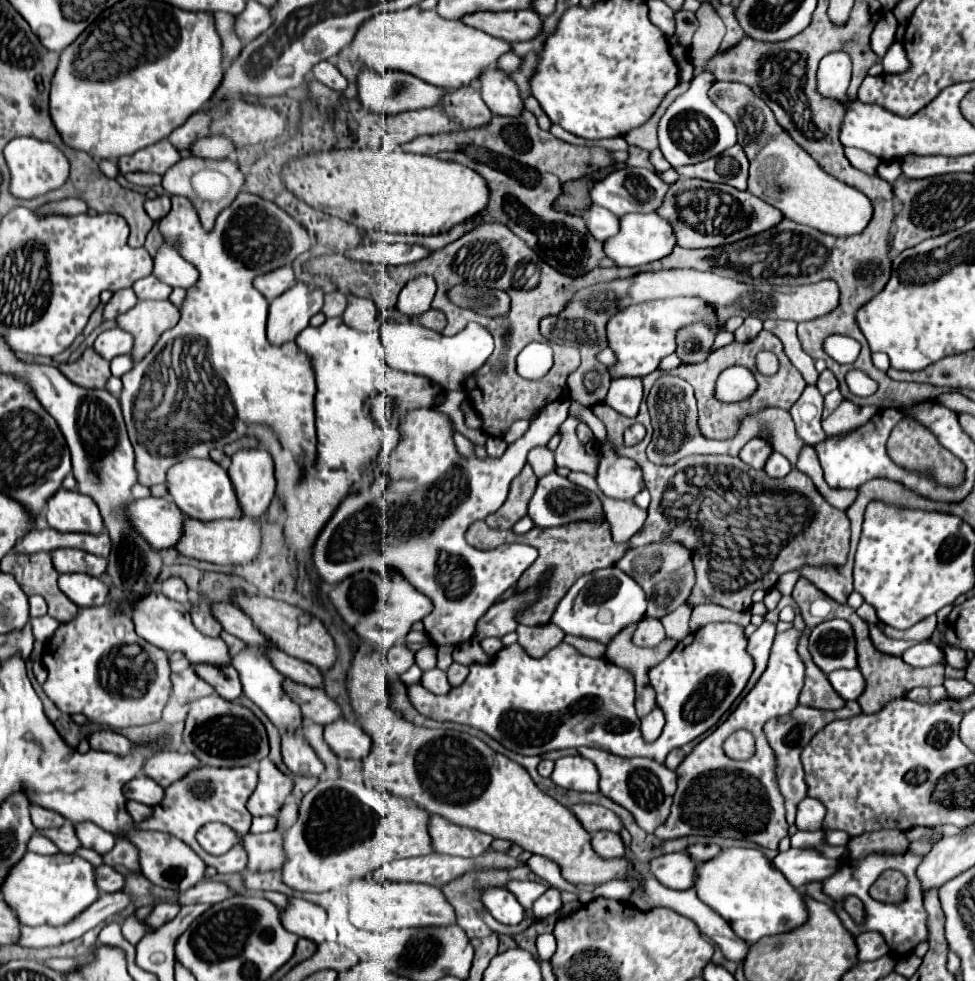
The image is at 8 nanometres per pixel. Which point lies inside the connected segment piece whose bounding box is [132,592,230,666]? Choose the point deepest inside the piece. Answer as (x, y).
(163, 622)

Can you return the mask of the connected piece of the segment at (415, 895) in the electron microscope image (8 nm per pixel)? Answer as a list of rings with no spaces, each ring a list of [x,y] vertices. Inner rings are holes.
[[[356,880],[348,888],[350,898],[350,922],[362,930],[384,928],[444,928],[456,924],[456,912],[448,904],[440,888],[420,884],[396,884],[396,882],[372,882]]]

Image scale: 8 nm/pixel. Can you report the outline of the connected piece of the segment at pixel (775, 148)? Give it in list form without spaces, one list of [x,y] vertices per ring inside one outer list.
[[[714,82],[710,88],[710,98],[734,120],[738,128],[738,144],[750,160],[750,194],[780,208],[784,216],[798,214],[794,216],[798,224],[812,226],[820,232],[848,236],[868,226],[872,218],[870,200],[862,192],[856,192],[848,184],[820,170],[820,166],[816,166],[816,162],[804,154],[804,150],[800,150],[788,134],[784,134],[784,128],[776,124],[776,118],[766,102],[760,100],[748,86],[736,82]]]

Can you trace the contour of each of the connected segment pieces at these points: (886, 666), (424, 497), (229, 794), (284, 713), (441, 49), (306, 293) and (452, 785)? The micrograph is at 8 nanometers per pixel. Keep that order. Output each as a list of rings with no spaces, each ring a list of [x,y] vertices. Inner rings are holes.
[[[832,602],[832,612],[828,614],[828,618],[842,618],[846,622],[852,624],[854,630],[854,638],[856,638],[856,652],[858,652],[858,668],[864,676],[866,688],[862,692],[862,696],[858,698],[858,704],[864,712],[876,712],[880,710],[886,702],[890,702],[892,698],[900,698],[904,696],[906,690],[912,690],[916,686],[924,686],[924,688],[932,688],[932,686],[940,686],[944,682],[944,666],[928,666],[928,668],[912,668],[908,666],[902,658],[898,656],[888,656],[888,654],[880,654],[870,638],[868,638],[868,624],[850,608],[838,602]]]
[[[570,398],[544,406],[528,432],[510,444],[502,458],[464,458],[456,452],[450,416],[432,408],[406,412],[398,422],[402,438],[392,452],[390,470],[366,490],[352,492],[342,500],[314,544],[314,570],[324,582],[336,586],[360,570],[384,572],[392,568],[432,600],[434,610],[424,618],[424,628],[436,646],[468,642],[478,618],[518,582],[538,552],[526,544],[504,544],[492,552],[482,552],[470,548],[464,532],[472,522],[486,518],[504,504],[510,482],[524,468],[528,450],[546,446],[568,410]],[[402,510],[406,510],[406,518],[412,514],[412,524],[402,524]],[[430,520],[434,520],[434,528],[426,528]]]
[[[202,766],[200,770],[192,770],[188,772],[184,778],[180,778],[178,782],[172,782],[166,788],[164,800],[162,804],[154,806],[152,810],[152,818],[146,818],[144,822],[138,824],[140,830],[154,830],[154,832],[168,832],[176,838],[180,838],[182,842],[186,842],[208,866],[214,866],[220,874],[230,874],[230,872],[242,872],[246,868],[248,856],[244,854],[244,850],[240,850],[238,846],[232,848],[230,852],[222,854],[222,856],[212,856],[208,852],[204,852],[200,848],[200,844],[196,842],[196,832],[202,824],[208,822],[224,822],[230,828],[234,828],[240,834],[246,834],[250,824],[252,824],[252,814],[246,808],[246,802],[250,798],[250,794],[256,788],[256,780],[258,780],[258,772],[252,770],[250,766],[246,768],[210,768],[210,766]]]
[[[246,648],[244,652],[236,654],[236,658],[232,660],[232,666],[238,670],[240,674],[240,682],[242,682],[242,692],[264,710],[264,714],[282,730],[292,730],[292,732],[300,732],[300,720],[302,720],[302,712],[300,706],[296,706],[282,690],[282,682],[286,680],[280,672],[276,672],[272,668],[272,664],[268,664],[268,658],[264,654],[260,654],[254,648]]]
[[[412,6],[400,12],[376,14],[362,22],[352,42],[340,50],[338,68],[348,80],[348,88],[344,90],[348,98],[358,94],[358,66],[368,66],[380,74],[402,70],[432,86],[460,88],[476,80],[488,66],[496,66],[496,60],[508,50],[510,44],[500,38],[464,26],[460,20],[444,20],[434,10],[418,10],[418,6]]]
[[[296,284],[270,302],[266,336],[274,346],[294,342],[296,336],[308,326],[308,320],[320,312],[324,302],[322,290]]]
[[[358,644],[344,684],[348,686],[348,702],[358,724],[372,736],[372,750],[360,760],[364,784],[378,792],[408,798],[426,812],[442,816],[452,824],[512,840],[532,854],[554,858],[562,866],[564,880],[574,886],[600,886],[612,878],[626,878],[630,874],[626,858],[596,858],[590,846],[590,834],[576,824],[576,818],[566,806],[538,790],[520,764],[494,752],[476,736],[458,730],[412,726],[412,722],[392,710],[386,662],[372,646]]]

